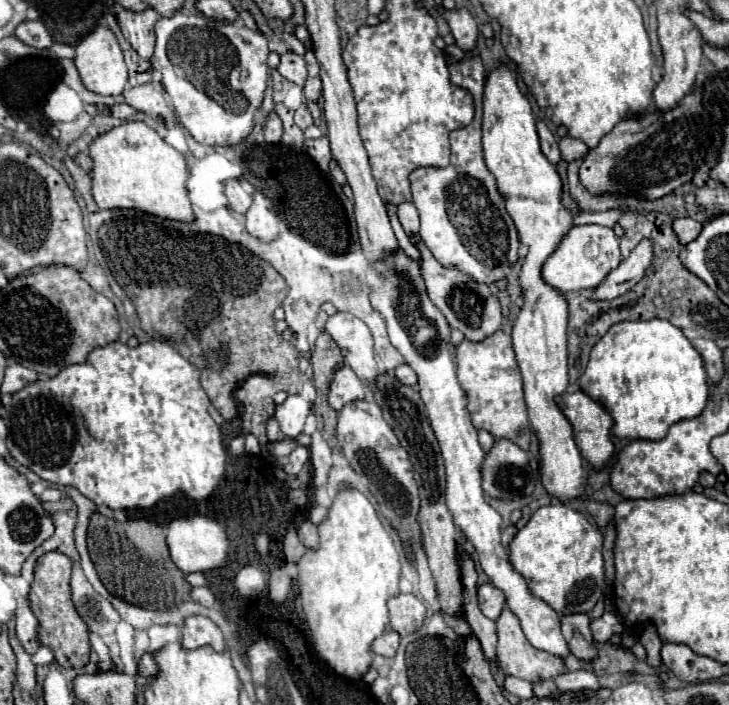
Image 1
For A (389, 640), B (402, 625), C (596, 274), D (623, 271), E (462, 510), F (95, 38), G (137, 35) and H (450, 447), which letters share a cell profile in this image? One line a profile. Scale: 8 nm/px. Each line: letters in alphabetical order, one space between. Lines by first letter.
A
B
C
D
E H
F
G

